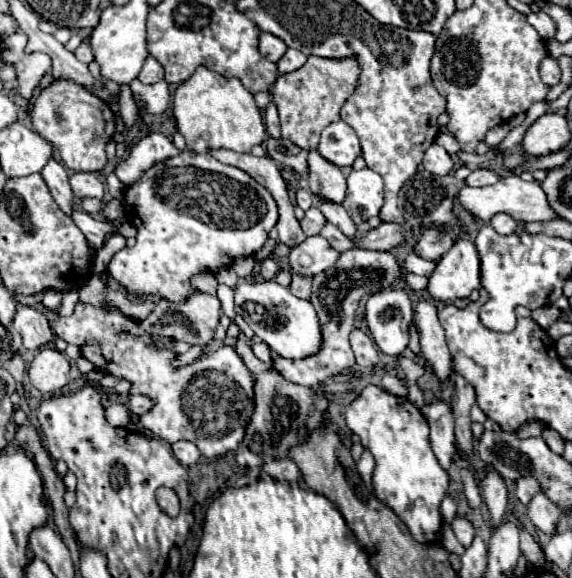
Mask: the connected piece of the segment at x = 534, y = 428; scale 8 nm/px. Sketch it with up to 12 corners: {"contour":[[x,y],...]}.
{"contour":[[528,421],[516,431],[522,437],[538,437],[542,427],[538,421]]}

